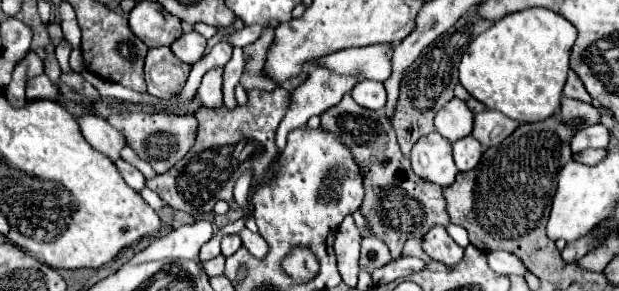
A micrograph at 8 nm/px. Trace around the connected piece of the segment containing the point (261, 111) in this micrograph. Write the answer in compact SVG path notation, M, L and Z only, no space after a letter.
M276 87L272 93L262 93L258 89L248 91L248 103L228 109L226 105L218 109L198 107L198 137L190 153L182 159L182 169L172 167L164 175L156 175L146 181L146 187L156 191L160 199L172 209L186 211L194 217L202 217L212 211L216 199L230 201L232 187L238 177L246 171L254 171L254 181L260 181L268 167L276 161L274 135L288 109L290 93Z

